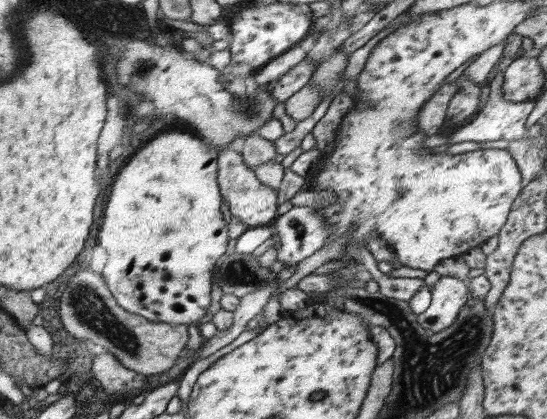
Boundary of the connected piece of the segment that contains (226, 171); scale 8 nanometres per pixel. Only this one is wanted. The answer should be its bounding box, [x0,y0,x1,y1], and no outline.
[217,148,279,227]

